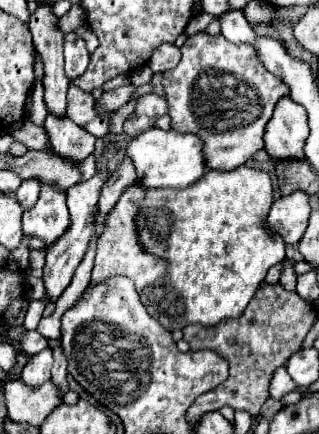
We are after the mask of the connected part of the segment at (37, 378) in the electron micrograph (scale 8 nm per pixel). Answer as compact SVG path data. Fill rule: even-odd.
M46 348L30 356L30 360L26 362L26 368L20 372L20 378L30 386L38 386L50 380L50 368L52 368L52 350Z

